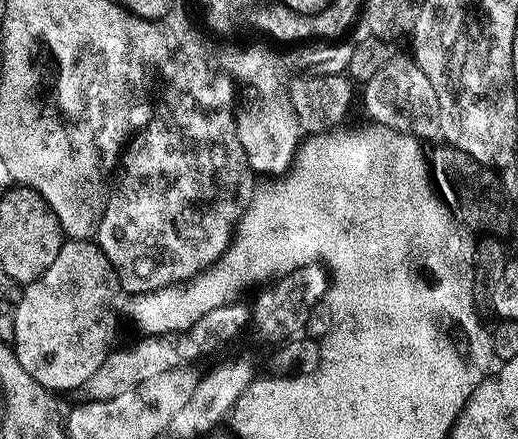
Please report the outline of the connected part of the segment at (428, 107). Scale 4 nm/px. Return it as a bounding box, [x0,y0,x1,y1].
[360,55,442,142]

